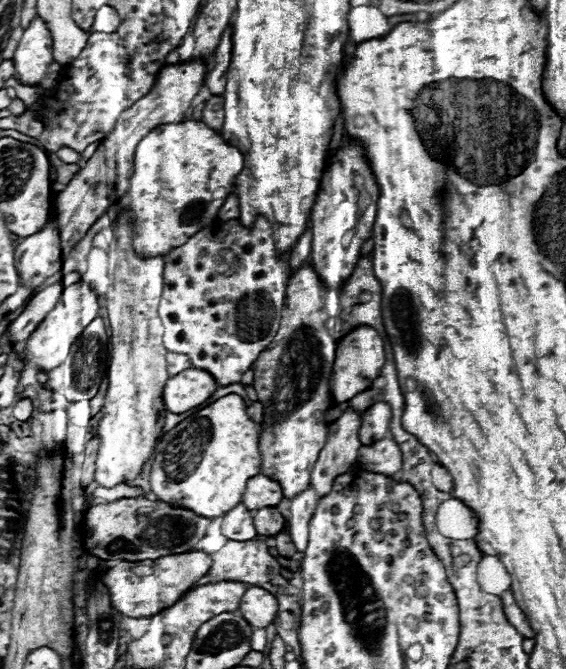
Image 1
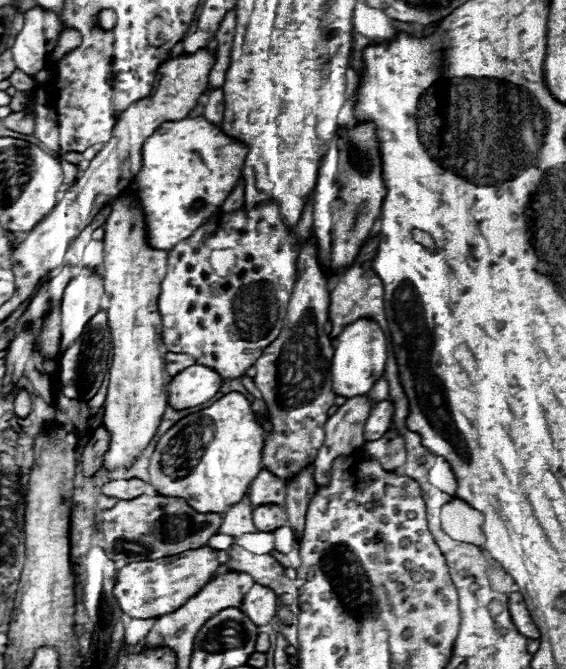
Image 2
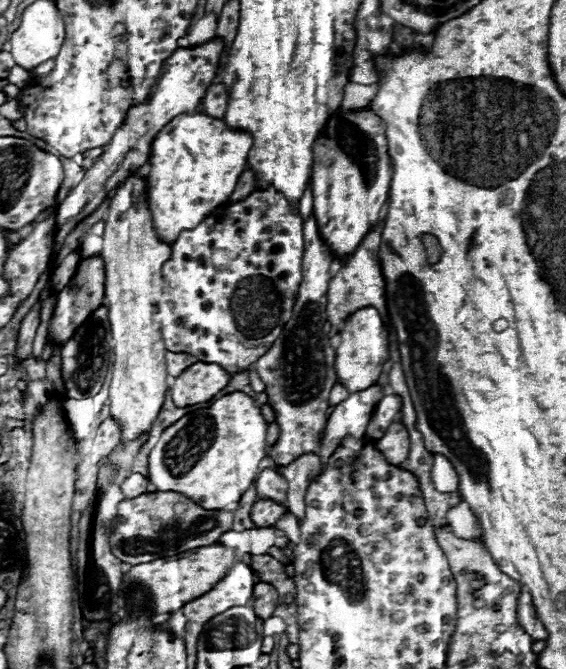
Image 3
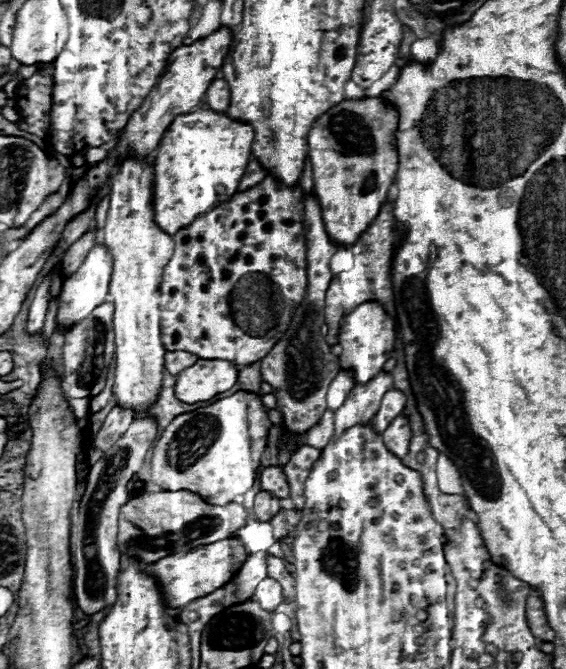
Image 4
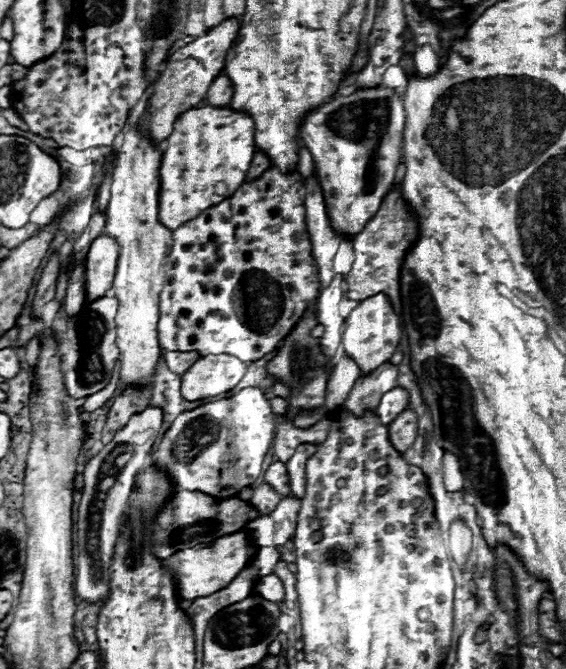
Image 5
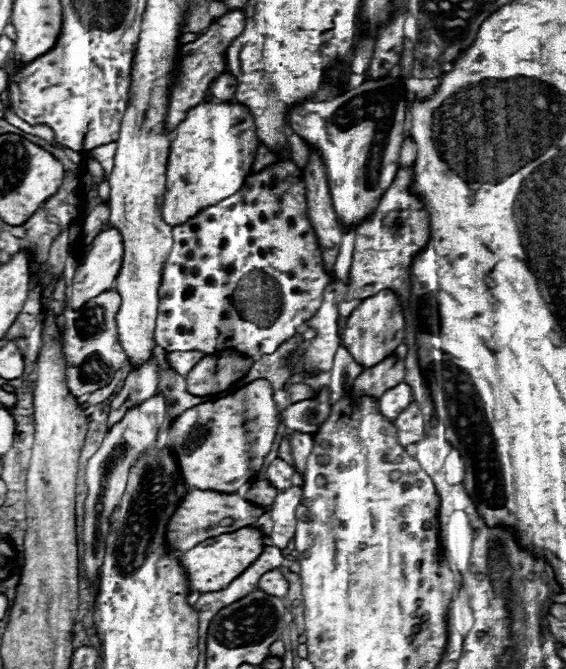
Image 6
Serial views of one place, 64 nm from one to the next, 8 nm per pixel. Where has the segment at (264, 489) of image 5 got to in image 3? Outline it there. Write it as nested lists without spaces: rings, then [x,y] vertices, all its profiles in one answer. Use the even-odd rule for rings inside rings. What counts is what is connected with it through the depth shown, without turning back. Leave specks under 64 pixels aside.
[[[256,500],[256,504],[252,506],[252,520],[258,528],[272,528],[282,518],[284,512],[286,508],[278,502]]]

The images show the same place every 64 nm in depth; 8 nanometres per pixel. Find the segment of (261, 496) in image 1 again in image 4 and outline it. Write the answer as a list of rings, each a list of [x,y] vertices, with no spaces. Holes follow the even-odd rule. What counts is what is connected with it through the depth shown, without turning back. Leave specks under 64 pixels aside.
[[[278,466],[264,468],[260,472],[260,488],[268,490],[270,494],[276,494],[276,498],[286,498],[288,496],[288,480]]]

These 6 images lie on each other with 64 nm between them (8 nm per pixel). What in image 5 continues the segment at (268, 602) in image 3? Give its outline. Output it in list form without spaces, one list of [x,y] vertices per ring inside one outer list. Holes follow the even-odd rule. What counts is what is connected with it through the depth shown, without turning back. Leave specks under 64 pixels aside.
[[[274,574],[264,576],[258,584],[256,584],[256,594],[260,594],[264,600],[268,602],[282,602],[284,600],[284,584],[280,582],[280,578],[276,578]]]

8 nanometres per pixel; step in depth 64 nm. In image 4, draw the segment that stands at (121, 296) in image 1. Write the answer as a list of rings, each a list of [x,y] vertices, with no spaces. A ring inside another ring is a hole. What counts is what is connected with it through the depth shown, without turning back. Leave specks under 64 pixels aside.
[[[128,158],[112,180],[110,208],[106,226],[102,230],[104,246],[112,254],[112,278],[108,284],[108,300],[114,304],[114,386],[112,396],[122,410],[130,408],[134,418],[148,414],[150,406],[160,398],[164,376],[164,346],[160,340],[158,298],[162,284],[162,270],[172,258],[172,236],[162,232],[154,222],[152,206],[152,166]]]

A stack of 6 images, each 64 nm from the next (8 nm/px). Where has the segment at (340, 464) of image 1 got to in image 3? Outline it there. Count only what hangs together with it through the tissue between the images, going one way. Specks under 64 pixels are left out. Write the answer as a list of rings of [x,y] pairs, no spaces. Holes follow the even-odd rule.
[[[370,386],[368,390],[350,394],[342,404],[338,404],[334,408],[334,412],[330,414],[330,418],[326,422],[324,442],[318,452],[322,466],[338,450],[340,442],[346,436],[348,438],[364,438],[368,420],[370,420],[374,408],[378,406],[378,402],[382,400],[382,396],[384,396],[384,392],[380,386]]]

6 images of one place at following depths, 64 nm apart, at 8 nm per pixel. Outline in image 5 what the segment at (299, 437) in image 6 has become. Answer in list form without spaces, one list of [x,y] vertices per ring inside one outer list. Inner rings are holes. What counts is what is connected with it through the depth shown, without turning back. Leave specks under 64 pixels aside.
[[[300,444],[294,452],[294,456],[286,462],[288,466],[288,476],[290,476],[290,490],[292,496],[302,500],[304,496],[304,486],[306,486],[306,462],[308,458],[316,452],[314,444]]]

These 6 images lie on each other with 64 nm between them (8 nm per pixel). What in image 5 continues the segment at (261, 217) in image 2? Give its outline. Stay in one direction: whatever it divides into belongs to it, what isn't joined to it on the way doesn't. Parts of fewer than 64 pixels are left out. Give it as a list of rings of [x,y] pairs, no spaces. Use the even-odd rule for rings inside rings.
[[[278,168],[266,170],[258,180],[242,184],[234,196],[222,200],[220,204],[200,212],[194,220],[186,222],[178,230],[172,232],[174,246],[166,264],[166,282],[160,292],[160,320],[158,320],[158,342],[162,350],[196,350],[200,356],[218,356],[218,354],[232,354],[240,358],[242,362],[254,362],[264,358],[266,354],[274,352],[276,346],[288,336],[288,332],[296,326],[300,316],[304,314],[306,306],[310,306],[316,296],[318,296],[318,280],[316,280],[316,268],[312,260],[312,244],[308,238],[306,230],[306,220],[304,220],[304,198],[306,198],[306,188],[304,180],[298,172],[294,174],[280,174]]]

